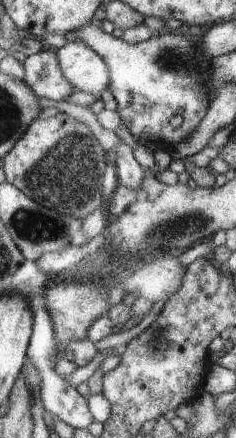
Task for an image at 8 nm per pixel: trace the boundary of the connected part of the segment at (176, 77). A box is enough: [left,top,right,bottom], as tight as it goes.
[76,23,215,151]

